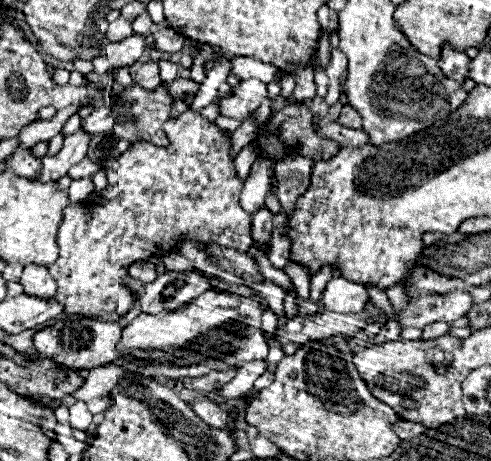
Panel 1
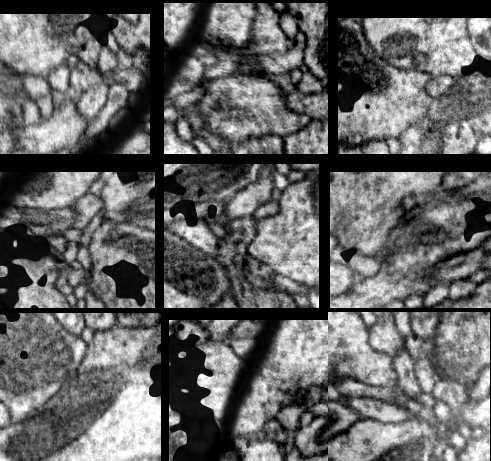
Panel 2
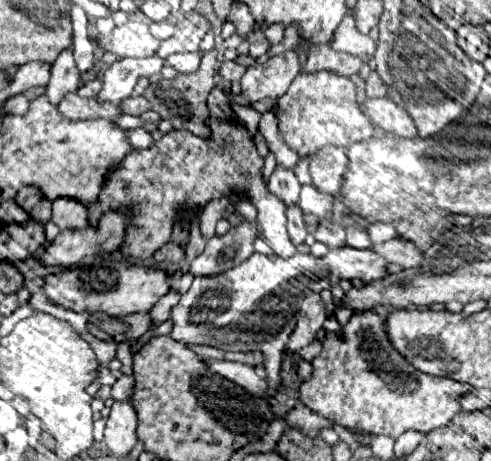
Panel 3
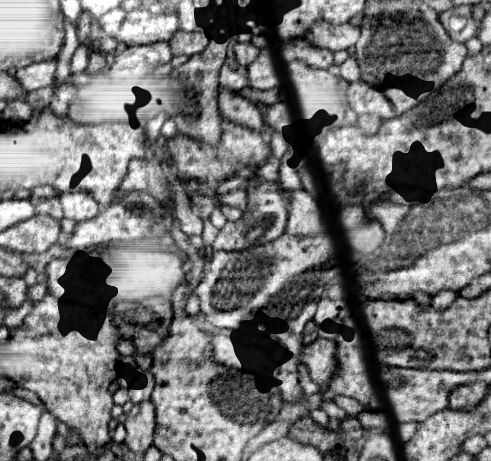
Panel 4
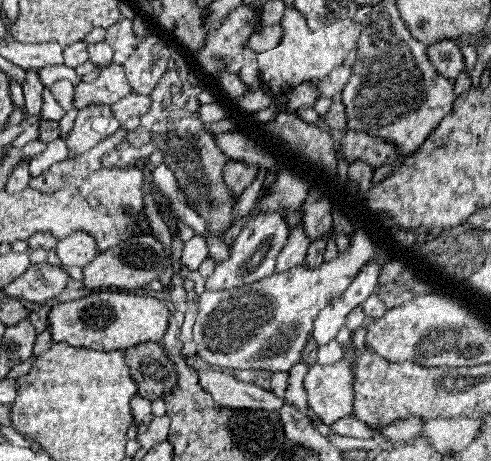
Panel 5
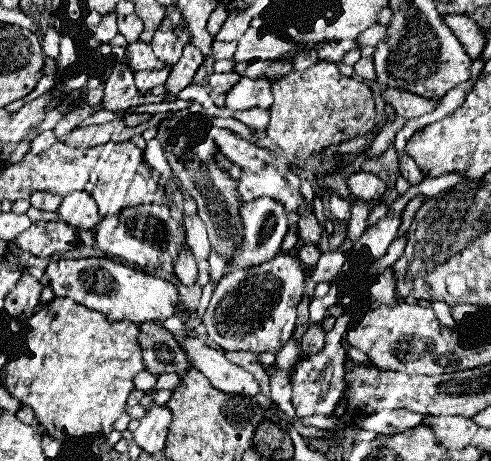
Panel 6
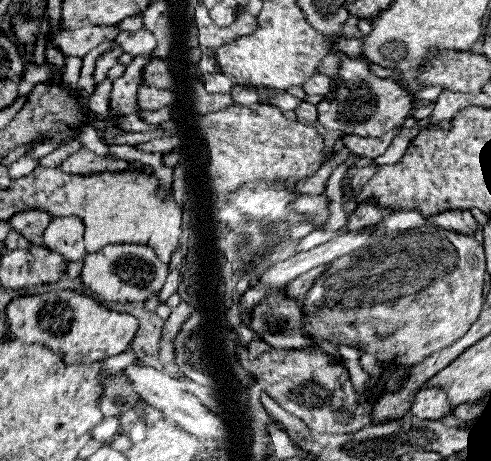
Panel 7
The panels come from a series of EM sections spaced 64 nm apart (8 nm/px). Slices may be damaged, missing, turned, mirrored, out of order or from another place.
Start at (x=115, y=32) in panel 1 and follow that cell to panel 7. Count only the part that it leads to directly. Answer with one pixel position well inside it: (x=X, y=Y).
(x=139, y=44)

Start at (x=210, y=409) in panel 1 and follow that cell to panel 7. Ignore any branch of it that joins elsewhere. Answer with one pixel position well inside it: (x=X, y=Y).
(x=162, y=392)

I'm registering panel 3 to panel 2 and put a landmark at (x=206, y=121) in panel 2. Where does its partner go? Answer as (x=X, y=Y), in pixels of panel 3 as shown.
(x=281, y=123)

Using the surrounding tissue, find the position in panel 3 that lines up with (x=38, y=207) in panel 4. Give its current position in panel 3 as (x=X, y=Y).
(x=28, y=207)

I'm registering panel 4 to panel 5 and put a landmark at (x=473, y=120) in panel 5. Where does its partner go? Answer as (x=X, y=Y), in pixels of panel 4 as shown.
(x=478, y=88)

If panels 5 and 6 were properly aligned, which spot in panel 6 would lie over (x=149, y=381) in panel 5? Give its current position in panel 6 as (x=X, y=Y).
(x=151, y=357)

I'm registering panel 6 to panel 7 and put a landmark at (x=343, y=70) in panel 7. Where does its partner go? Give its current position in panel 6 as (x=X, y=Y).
(x=405, y=15)

